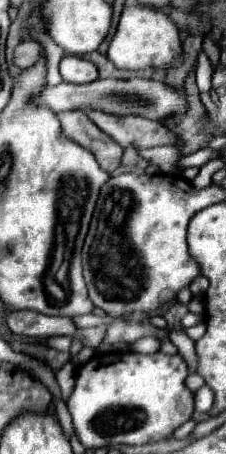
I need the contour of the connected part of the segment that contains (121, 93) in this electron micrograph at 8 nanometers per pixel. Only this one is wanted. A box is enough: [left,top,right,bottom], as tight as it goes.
[36,79,186,121]

